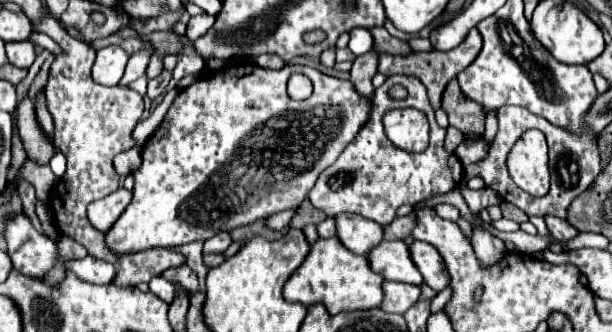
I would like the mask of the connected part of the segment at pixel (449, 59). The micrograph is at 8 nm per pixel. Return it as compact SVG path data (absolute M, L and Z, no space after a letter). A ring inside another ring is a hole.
M474 27L468 37L454 49L450 51L430 51L430 53L410 53L410 55L390 55L390 53L382 53L378 57L378 73L382 75L396 75L396 73L404 73L404 75L414 75L418 77L426 89L428 89L428 99L430 105L434 109L440 109L440 101L442 101L442 93L448 85L450 79L454 79L460 71L464 71L480 53L482 49L482 37L480 31Z

